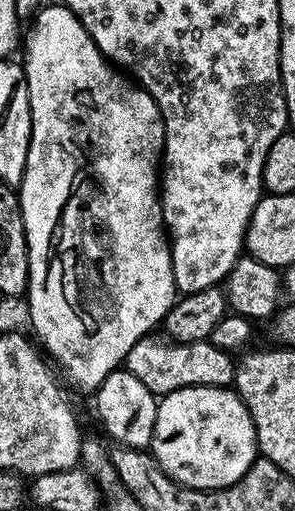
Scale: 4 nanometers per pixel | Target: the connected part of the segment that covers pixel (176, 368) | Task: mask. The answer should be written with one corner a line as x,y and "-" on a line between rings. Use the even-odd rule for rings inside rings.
150,335
139,339
125,356
123,367
147,391
164,395
183,387
219,387
224,389
234,384
235,357
232,352
220,349
209,339
203,341
175,341
168,336

